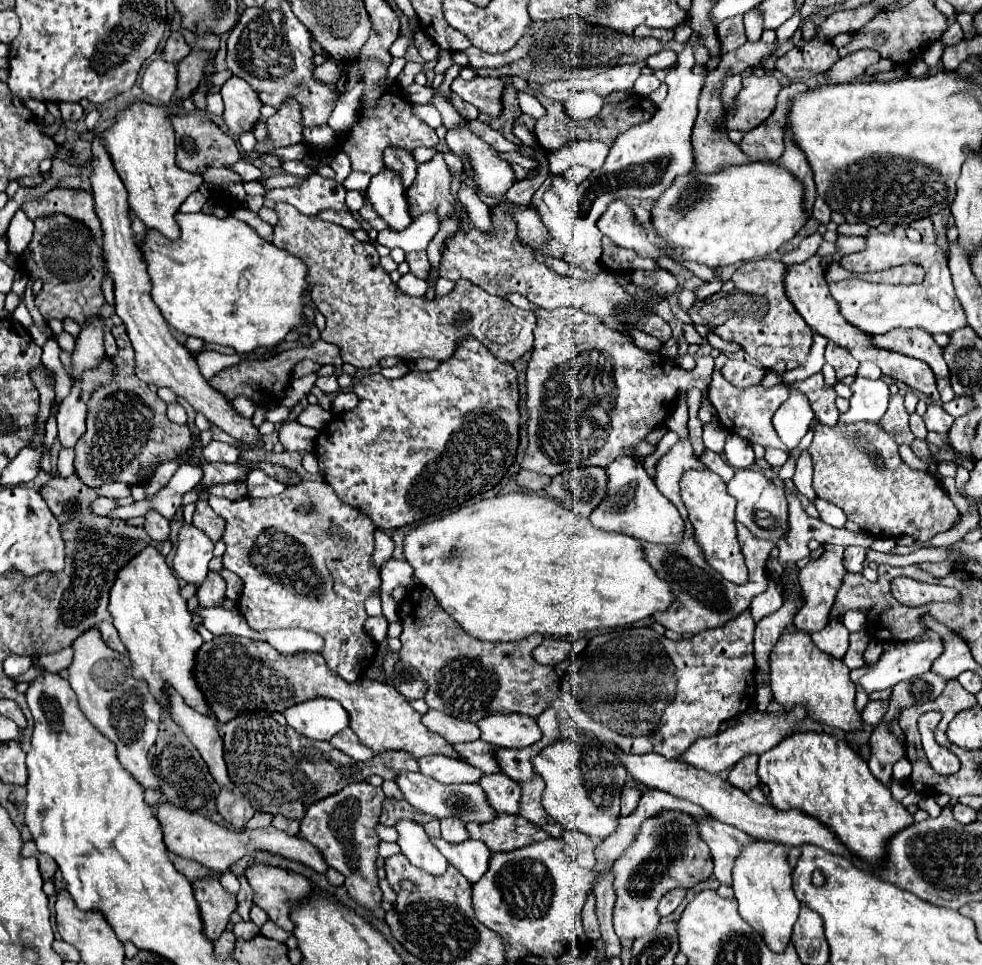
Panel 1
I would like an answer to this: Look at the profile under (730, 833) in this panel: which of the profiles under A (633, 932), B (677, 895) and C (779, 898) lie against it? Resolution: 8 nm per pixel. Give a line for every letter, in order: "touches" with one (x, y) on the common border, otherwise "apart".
A: touches (706, 845)
B: apart
C: touches (735, 861)

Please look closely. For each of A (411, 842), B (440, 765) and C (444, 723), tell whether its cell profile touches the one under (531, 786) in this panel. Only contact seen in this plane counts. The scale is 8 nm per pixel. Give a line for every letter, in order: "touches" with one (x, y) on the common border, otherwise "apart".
A: apart
B: apart
C: apart

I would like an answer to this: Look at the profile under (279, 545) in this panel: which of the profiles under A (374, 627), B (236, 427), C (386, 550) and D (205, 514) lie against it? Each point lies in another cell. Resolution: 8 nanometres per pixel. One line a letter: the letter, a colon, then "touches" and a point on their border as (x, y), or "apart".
A: touches (367, 633)
B: apart
C: touches (374, 550)
D: touches (218, 515)

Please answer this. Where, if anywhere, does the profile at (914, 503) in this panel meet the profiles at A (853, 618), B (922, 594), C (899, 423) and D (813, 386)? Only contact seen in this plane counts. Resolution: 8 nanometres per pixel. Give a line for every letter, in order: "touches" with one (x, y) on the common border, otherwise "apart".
A: apart
B: apart
C: touches (889, 432)
D: touches (827, 425)

